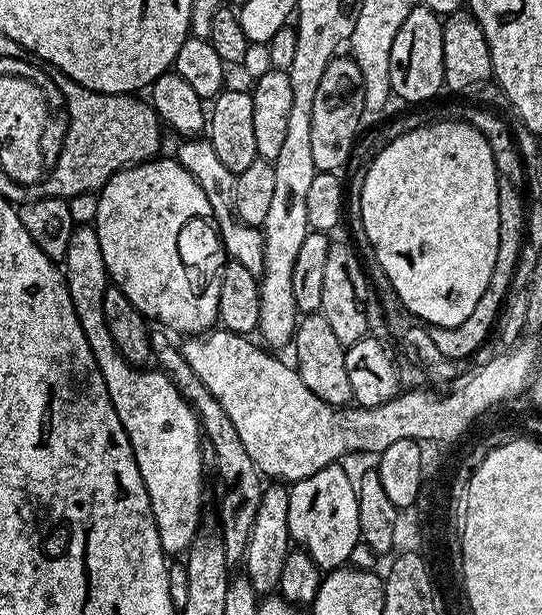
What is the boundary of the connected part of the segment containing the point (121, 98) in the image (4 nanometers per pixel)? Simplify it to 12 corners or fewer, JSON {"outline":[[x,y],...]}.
{"outline":[[70,77],[71,135],[29,191],[68,199],[162,152],[148,100]]}

